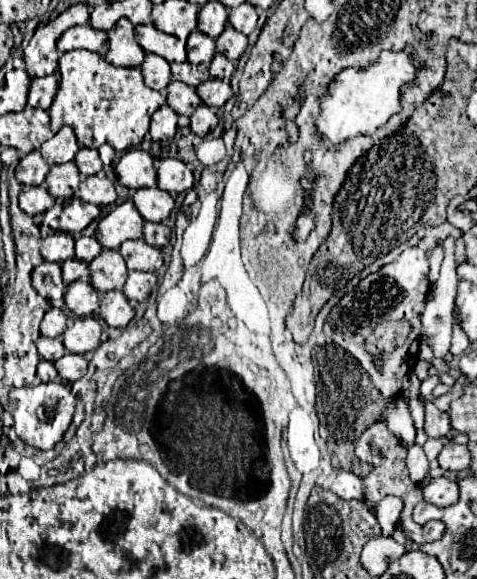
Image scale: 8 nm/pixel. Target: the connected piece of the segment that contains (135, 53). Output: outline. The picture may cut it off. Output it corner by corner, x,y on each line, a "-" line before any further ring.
120,18
108,32
108,54
106,60
114,66
138,68
144,62
144,50
134,38
134,26
128,18

